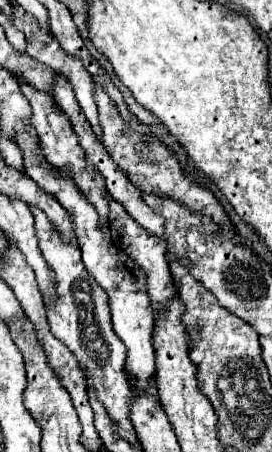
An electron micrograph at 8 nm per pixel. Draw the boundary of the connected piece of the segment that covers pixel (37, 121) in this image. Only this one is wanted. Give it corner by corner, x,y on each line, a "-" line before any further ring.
21,84
21,90
31,104
33,126
37,128
37,132
41,132
41,142
45,144
45,156
47,156
49,164
59,172
61,178
71,178
75,182
75,186
79,188
79,192
89,200
89,204
93,204
93,208
99,214
99,228
103,230
105,238
111,240
109,194
105,192
105,180
101,180
101,176
97,176
97,168
93,168
93,164
89,164
85,160
85,154
81,152
81,146
77,144
77,136
73,132
71,122
69,122
69,128
65,128
65,124
61,124
61,116
57,116
57,112
53,112
53,108
49,108
49,96
41,96
41,92
33,92
33,88
25,88
25,84

